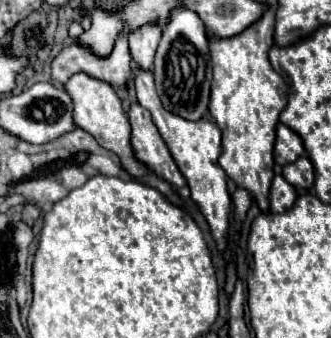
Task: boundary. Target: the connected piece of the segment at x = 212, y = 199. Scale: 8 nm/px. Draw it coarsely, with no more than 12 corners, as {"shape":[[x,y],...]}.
{"shape":[[135,70],[137,100],[153,116],[193,202],[225,248],[231,196],[217,164],[221,130],[169,114],[153,74]]}

